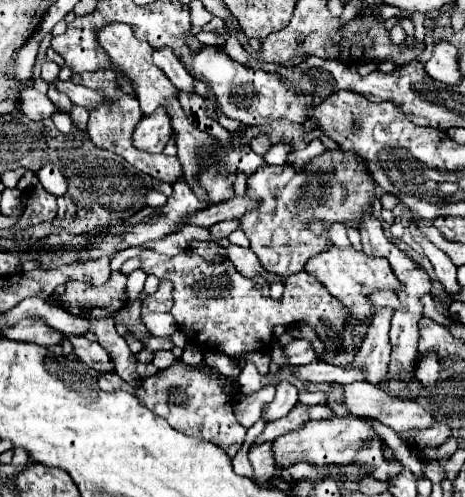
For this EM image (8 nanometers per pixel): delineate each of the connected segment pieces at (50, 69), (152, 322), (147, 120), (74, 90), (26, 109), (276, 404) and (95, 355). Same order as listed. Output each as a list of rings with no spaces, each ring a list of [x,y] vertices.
[[[43,57],[43,61],[41,61],[41,77],[45,77],[45,81],[51,83],[53,79],[57,79],[57,75],[59,75],[59,65],[49,61],[47,57]]]
[[[141,313],[141,319],[143,319],[147,331],[151,331],[151,335],[155,335],[155,337],[169,337],[177,329],[177,325],[169,313]]]
[[[161,105],[151,115],[143,117],[139,121],[139,127],[135,127],[135,147],[159,153],[169,141],[171,133],[171,117],[167,109]]]
[[[57,79],[53,85],[57,87],[57,91],[65,93],[73,103],[83,105],[85,109],[91,107],[91,103],[95,103],[95,99],[99,99],[99,95],[95,95],[95,91],[87,91],[87,87],[75,85],[75,83],[71,83],[71,81],[59,81],[59,79]]]
[[[27,87],[23,91],[19,91],[19,103],[17,103],[19,111],[23,115],[27,115],[29,119],[33,121],[39,121],[39,119],[47,119],[51,117],[55,111],[59,111],[47,95],[41,95],[37,93],[33,87]]]
[[[281,381],[281,383],[277,383],[275,399],[265,407],[263,419],[265,421],[279,419],[279,417],[287,415],[295,405],[297,405],[297,387],[289,381]]]
[[[63,335],[63,339],[73,345],[73,353],[77,355],[77,359],[87,363],[91,369],[99,373],[107,373],[115,369],[109,353],[99,343],[93,343],[87,337],[79,337],[79,335]]]

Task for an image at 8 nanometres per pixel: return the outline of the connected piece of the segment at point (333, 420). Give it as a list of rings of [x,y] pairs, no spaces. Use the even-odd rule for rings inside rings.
[[[329,417],[329,419],[317,419],[317,421],[307,421],[301,429],[289,431],[287,435],[281,435],[279,439],[273,441],[273,453],[277,467],[291,465],[297,461],[311,461],[317,465],[353,465],[355,469],[365,469],[367,475],[379,479],[379,481],[389,481],[401,471],[401,463],[397,459],[387,459],[385,457],[385,447],[383,439],[373,427],[373,419],[369,417]]]

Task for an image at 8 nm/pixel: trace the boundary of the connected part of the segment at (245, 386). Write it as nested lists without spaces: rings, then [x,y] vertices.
[[[246,362],[241,375],[239,375],[239,387],[241,391],[259,391],[263,387],[263,377],[259,375],[259,371],[255,369],[255,365],[251,362]]]

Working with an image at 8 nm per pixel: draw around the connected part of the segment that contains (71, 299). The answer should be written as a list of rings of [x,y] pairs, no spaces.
[[[113,271],[109,281],[101,287],[71,281],[67,283],[65,295],[61,297],[61,301],[57,301],[57,305],[77,317],[85,317],[85,311],[87,311],[87,317],[97,317],[97,315],[103,315],[101,309],[115,313],[127,301],[125,281],[127,277],[119,271]]]

